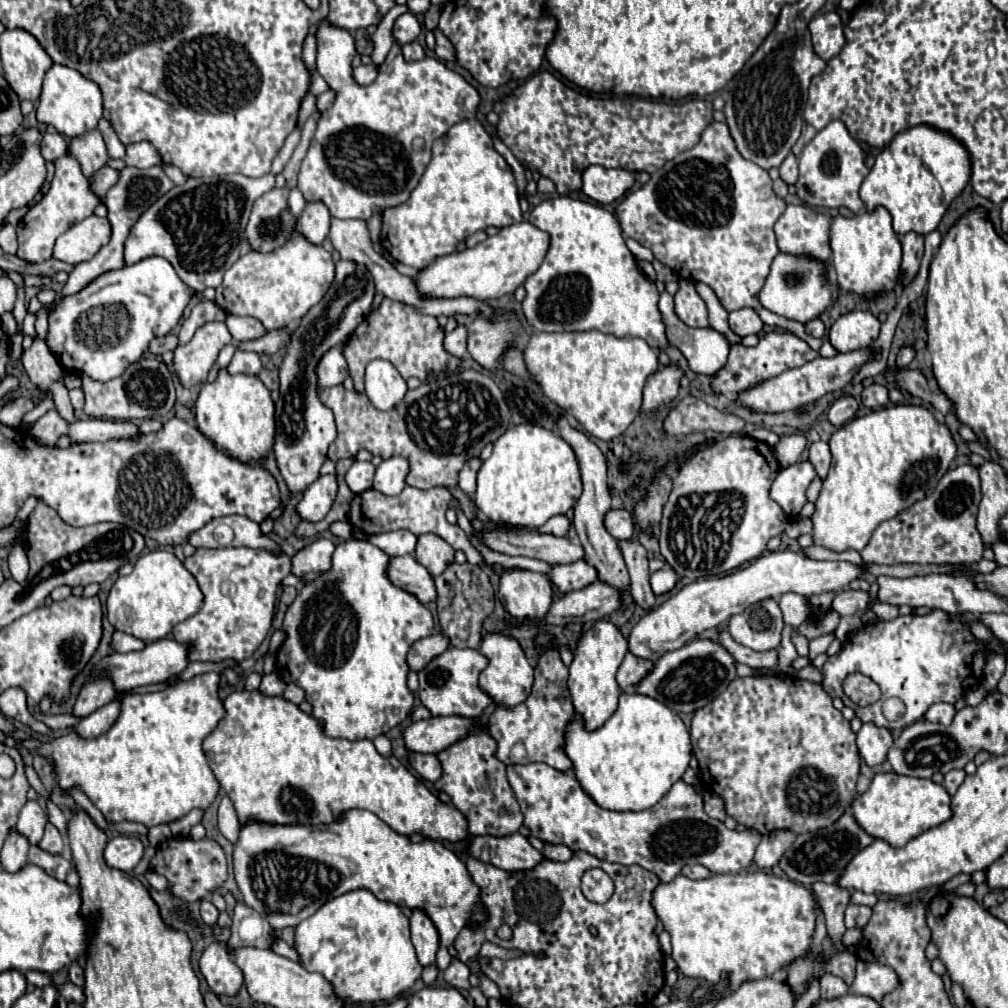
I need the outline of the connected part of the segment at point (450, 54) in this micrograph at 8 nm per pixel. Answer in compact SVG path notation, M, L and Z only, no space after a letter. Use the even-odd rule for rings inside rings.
M435 29L433 33L435 33L435 41L437 41L437 43L435 43L435 53L437 53L437 57L443 59L443 61L455 61L455 51L453 51L451 41L443 35L441 29Z

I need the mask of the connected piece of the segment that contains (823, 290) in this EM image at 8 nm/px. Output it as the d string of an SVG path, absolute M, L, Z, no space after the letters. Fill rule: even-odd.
M779 253L771 265L771 273L759 293L759 301L765 309L799 321L807 323L821 315L827 307L831 307L831 281L827 279L827 267L819 261L811 261L807 257L791 257L785 253Z

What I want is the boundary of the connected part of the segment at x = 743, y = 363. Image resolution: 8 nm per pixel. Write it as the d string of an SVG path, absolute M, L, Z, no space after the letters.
M767 333L759 339L759 345L755 347L743 347L743 345L731 345L729 361L727 365L711 379L715 393L723 393L729 399L735 399L735 395L767 377L775 377L787 369L801 367L803 363L819 357L817 351L813 351L805 341L801 341L793 333Z

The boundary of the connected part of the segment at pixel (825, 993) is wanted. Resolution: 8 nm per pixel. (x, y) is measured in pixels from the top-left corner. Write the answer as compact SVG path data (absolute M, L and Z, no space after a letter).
M825 973L821 977L821 999L839 999L841 995L847 995L849 987L843 979L835 977L833 973Z

